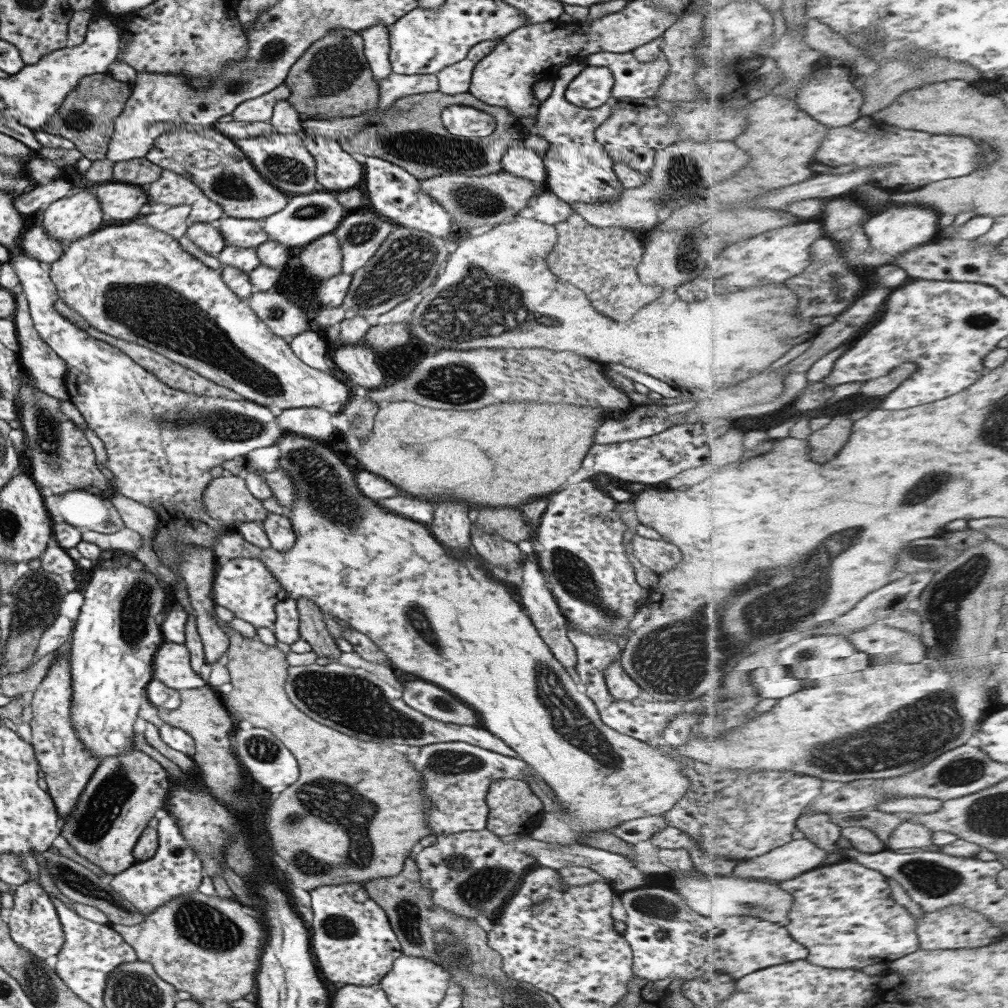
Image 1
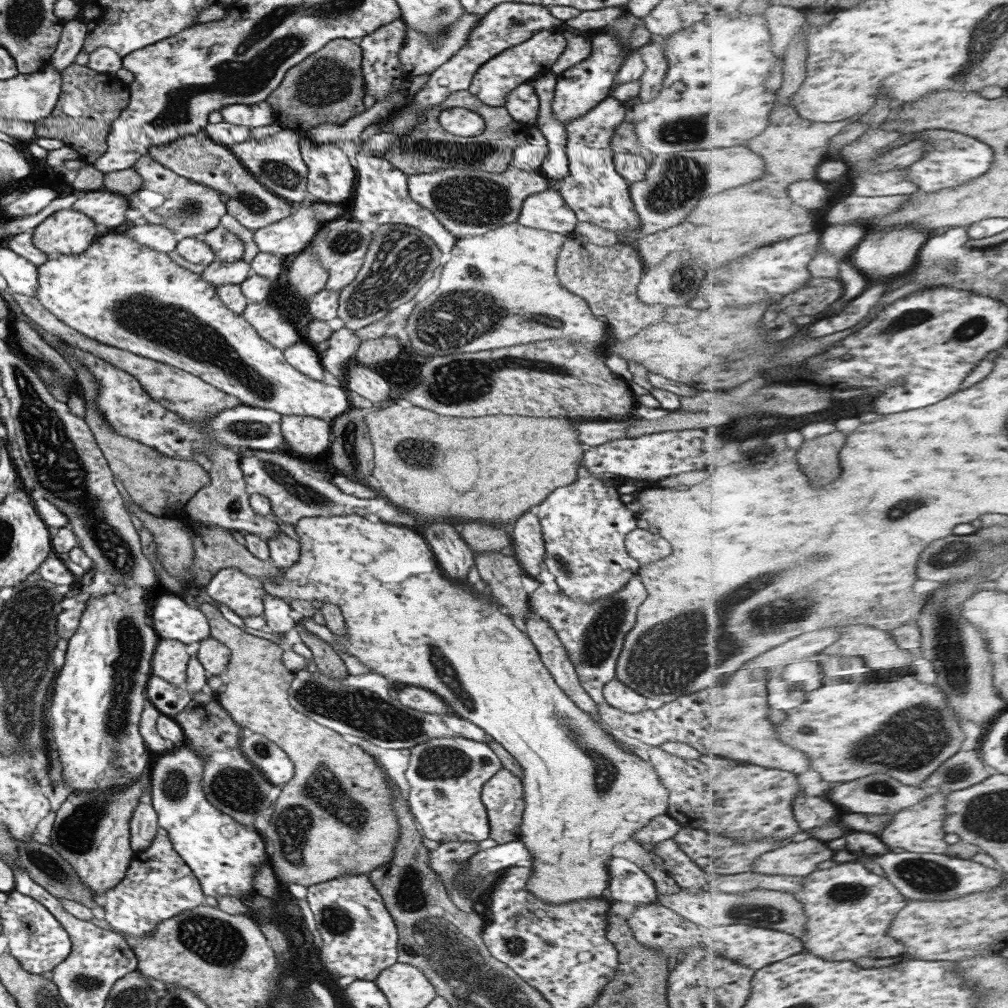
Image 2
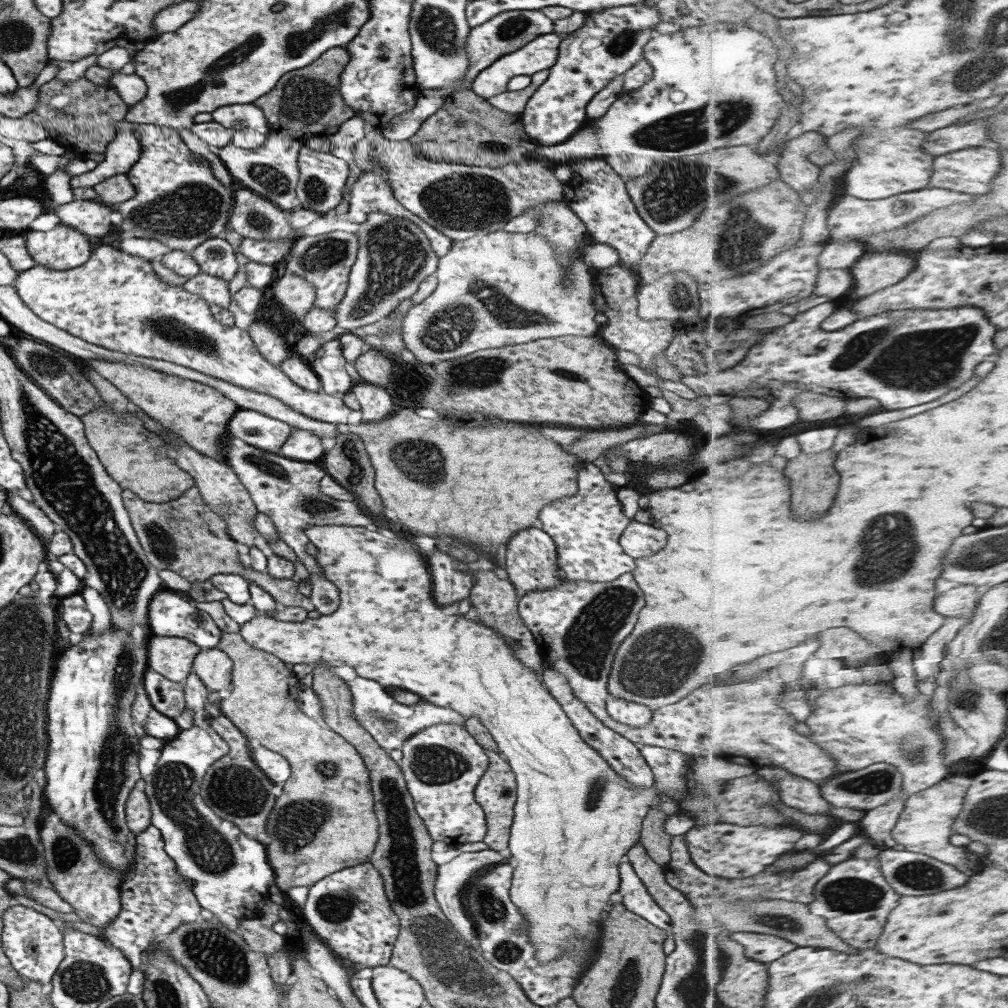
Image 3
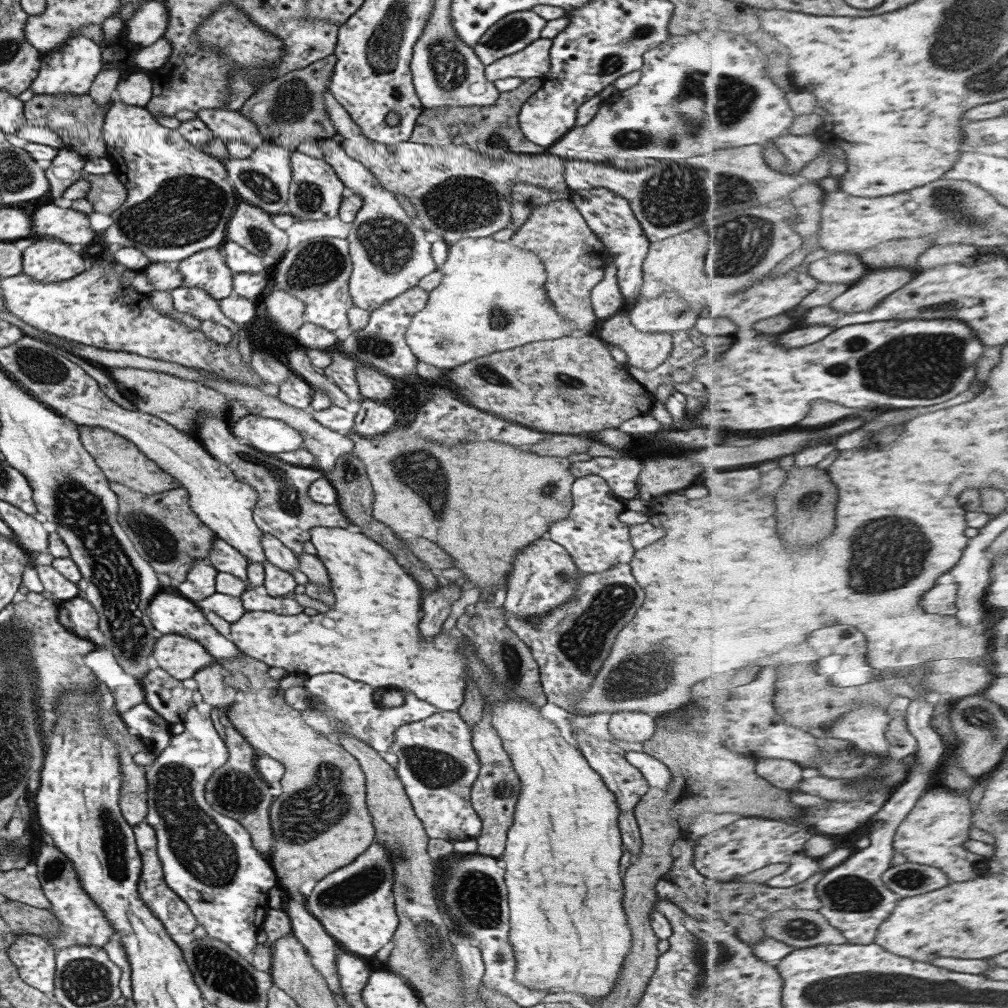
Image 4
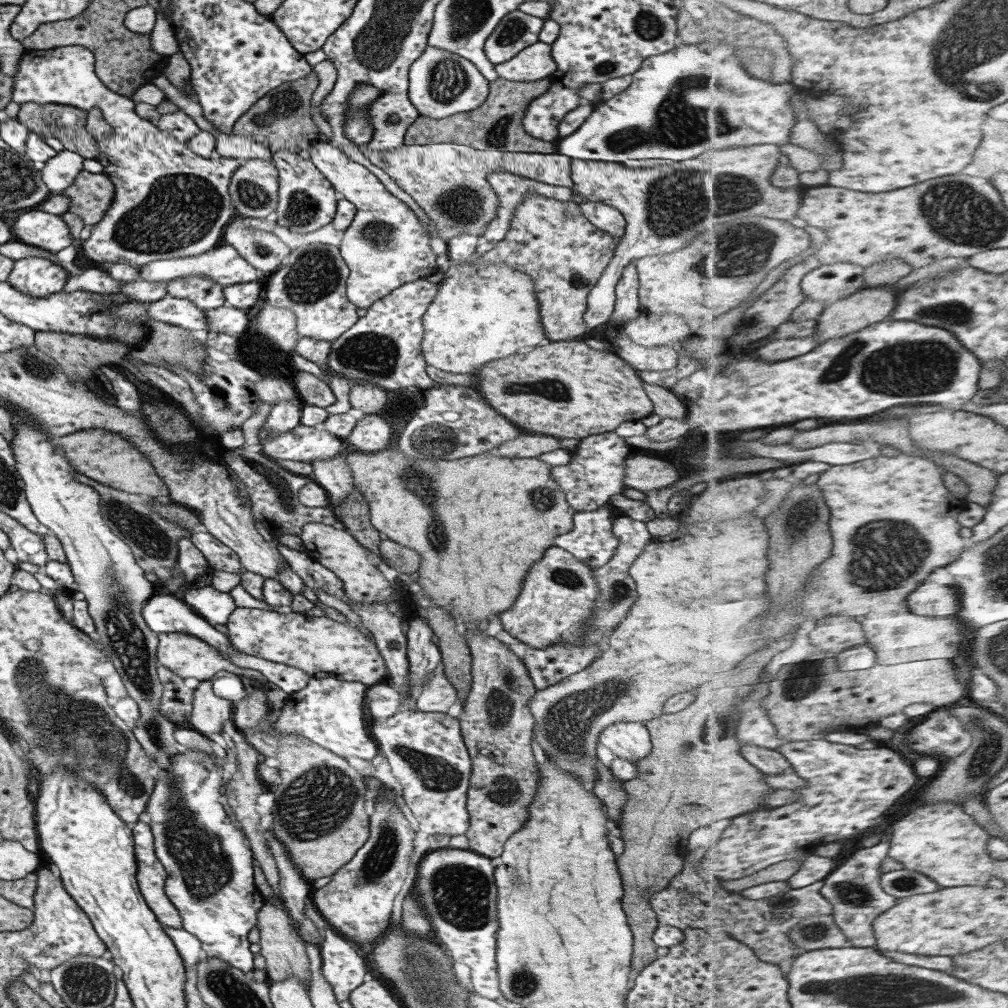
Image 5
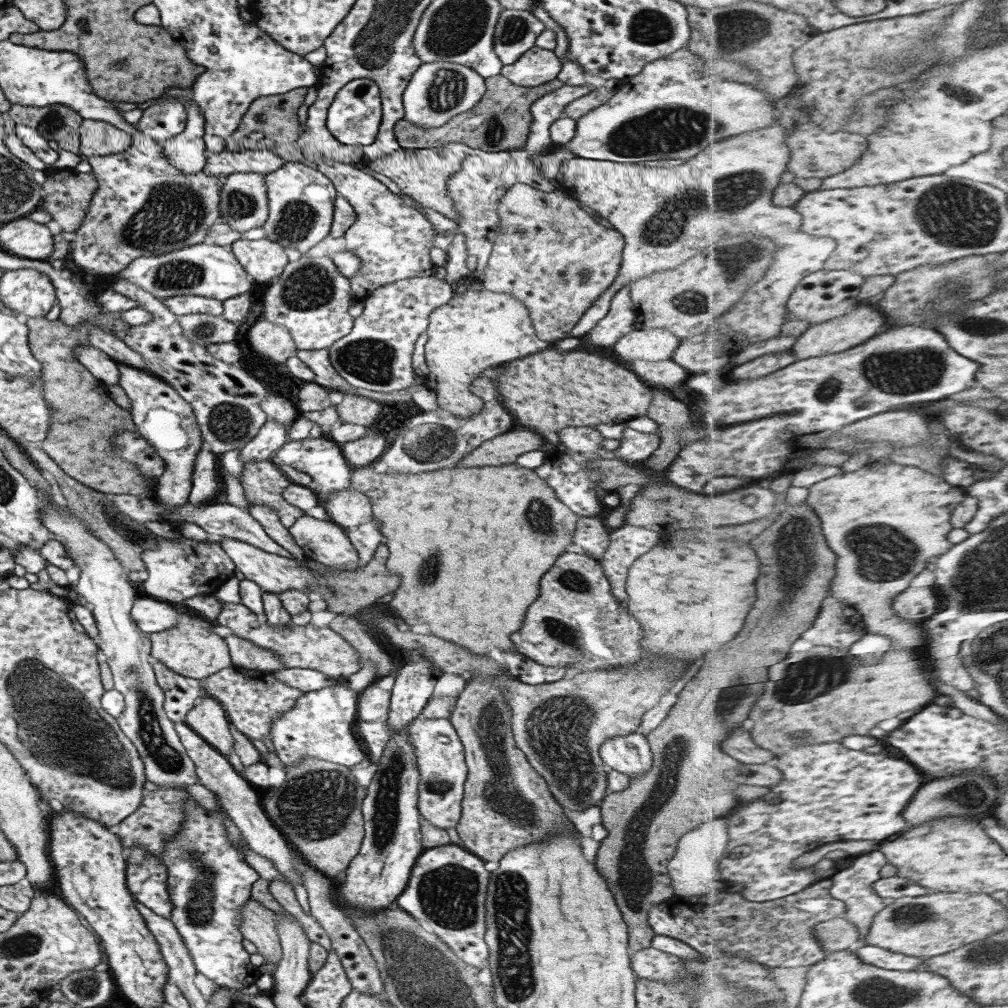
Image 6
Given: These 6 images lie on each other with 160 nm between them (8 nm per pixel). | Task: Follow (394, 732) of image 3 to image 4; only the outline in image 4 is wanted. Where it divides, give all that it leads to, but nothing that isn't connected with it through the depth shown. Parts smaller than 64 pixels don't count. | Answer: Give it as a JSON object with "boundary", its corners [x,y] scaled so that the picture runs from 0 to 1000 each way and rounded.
{"boundary":[[[332,668],[314,669],[303,672],[300,682],[305,687],[305,701],[297,705],[297,710],[313,726],[329,737],[335,738],[335,728],[344,727],[359,734],[375,747],[386,744],[393,722],[405,716],[414,716],[428,711],[434,706],[424,696],[414,694],[410,688],[399,686],[400,698],[393,703],[380,704],[372,697],[372,684],[356,677],[348,676]]]}

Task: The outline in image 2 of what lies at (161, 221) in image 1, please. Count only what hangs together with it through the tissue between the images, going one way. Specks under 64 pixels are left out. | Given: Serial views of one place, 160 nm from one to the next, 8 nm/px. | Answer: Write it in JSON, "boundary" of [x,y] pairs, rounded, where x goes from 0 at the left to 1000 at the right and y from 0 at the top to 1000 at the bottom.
{"boundary":[[[140,222],[140,224],[132,224],[125,228],[123,232],[128,234],[130,238],[147,244],[156,250],[167,251],[173,248],[176,242],[176,235],[168,226],[156,222]]]}

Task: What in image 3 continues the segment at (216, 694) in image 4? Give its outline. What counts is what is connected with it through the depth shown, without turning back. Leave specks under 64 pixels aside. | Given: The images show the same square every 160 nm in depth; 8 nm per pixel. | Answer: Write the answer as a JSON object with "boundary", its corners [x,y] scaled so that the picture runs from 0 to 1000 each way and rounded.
{"boundary":[[[214,642],[199,644],[195,651],[191,652],[190,667],[207,688],[223,689],[229,680],[229,665],[229,655]]]}

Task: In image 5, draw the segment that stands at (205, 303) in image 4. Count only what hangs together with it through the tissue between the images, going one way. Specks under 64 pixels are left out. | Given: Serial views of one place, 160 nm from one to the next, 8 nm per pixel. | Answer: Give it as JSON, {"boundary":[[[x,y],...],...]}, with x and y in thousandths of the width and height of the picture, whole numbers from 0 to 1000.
{"boundary":[[[164,293],[159,298],[150,300],[144,306],[149,316],[179,323],[185,328],[206,325],[202,309],[184,296],[170,296]]]}

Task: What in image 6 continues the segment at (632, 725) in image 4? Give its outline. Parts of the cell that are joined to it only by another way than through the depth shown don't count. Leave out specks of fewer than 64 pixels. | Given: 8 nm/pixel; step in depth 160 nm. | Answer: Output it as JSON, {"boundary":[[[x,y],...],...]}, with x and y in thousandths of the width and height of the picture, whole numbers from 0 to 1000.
{"boundary":[[[630,725],[598,735],[593,749],[601,763],[616,766],[624,774],[636,772],[647,759],[642,733]]]}

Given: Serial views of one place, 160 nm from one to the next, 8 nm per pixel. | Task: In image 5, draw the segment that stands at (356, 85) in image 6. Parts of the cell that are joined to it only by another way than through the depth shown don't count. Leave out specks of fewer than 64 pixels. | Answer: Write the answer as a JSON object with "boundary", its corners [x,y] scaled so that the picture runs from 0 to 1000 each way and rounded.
{"boundary":[[[355,83],[343,99],[341,111],[341,134],[352,145],[362,146],[367,140],[369,127],[365,122],[365,105],[376,93],[368,83]]]}

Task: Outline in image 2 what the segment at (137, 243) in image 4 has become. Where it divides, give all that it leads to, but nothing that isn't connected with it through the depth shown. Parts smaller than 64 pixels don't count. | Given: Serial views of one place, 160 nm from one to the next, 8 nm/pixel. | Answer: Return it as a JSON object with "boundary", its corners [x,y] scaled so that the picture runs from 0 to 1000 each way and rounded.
{"boundary":[[[146,153],[134,161],[132,169],[140,177],[140,186],[125,195],[127,206],[137,208],[146,222],[152,224],[160,222],[168,226],[176,238],[188,235],[199,236],[207,228],[213,227],[219,214],[224,211],[224,204],[217,198],[215,189],[177,175],[158,164]]]}

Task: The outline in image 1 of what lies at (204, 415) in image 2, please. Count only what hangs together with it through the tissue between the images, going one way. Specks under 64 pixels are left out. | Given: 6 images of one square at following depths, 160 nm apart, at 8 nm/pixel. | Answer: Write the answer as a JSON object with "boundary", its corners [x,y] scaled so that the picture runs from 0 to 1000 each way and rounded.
{"boundary":[[[61,298],[55,300],[54,308],[57,309],[59,313],[64,314],[68,319],[75,321],[80,327],[83,327],[88,334],[95,335],[96,337],[105,339],[114,345],[117,345],[120,349],[126,351],[128,355],[131,355],[138,363],[141,363],[147,370],[154,372],[162,381],[165,381],[168,385],[173,385],[182,389],[187,389],[189,391],[194,391],[195,393],[204,393],[204,394],[213,394],[213,395],[224,395],[224,396],[233,396],[239,395],[235,392],[234,389],[223,385],[222,383],[214,382],[212,379],[206,378],[204,375],[197,373],[191,367],[184,365],[167,355],[164,355],[161,351],[155,350],[153,347],[150,347],[148,344],[143,344],[142,342],[123,338],[119,335],[114,335],[104,331],[103,329],[97,328],[95,325],[92,325],[86,318],[83,318],[82,314],[79,314],[78,311],[75,311],[74,308],[70,308],[66,302],[63,302]]]}

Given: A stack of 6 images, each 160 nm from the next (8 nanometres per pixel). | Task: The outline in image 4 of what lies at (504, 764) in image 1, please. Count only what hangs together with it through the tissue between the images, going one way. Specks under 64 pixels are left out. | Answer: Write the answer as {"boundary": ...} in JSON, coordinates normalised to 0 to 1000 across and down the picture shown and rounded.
{"boundary":[[[440,705],[392,723],[386,742],[394,751],[392,770],[426,832],[449,835],[471,832],[476,826],[478,817],[466,797],[467,780],[476,761],[468,744],[466,723],[453,706]]]}

